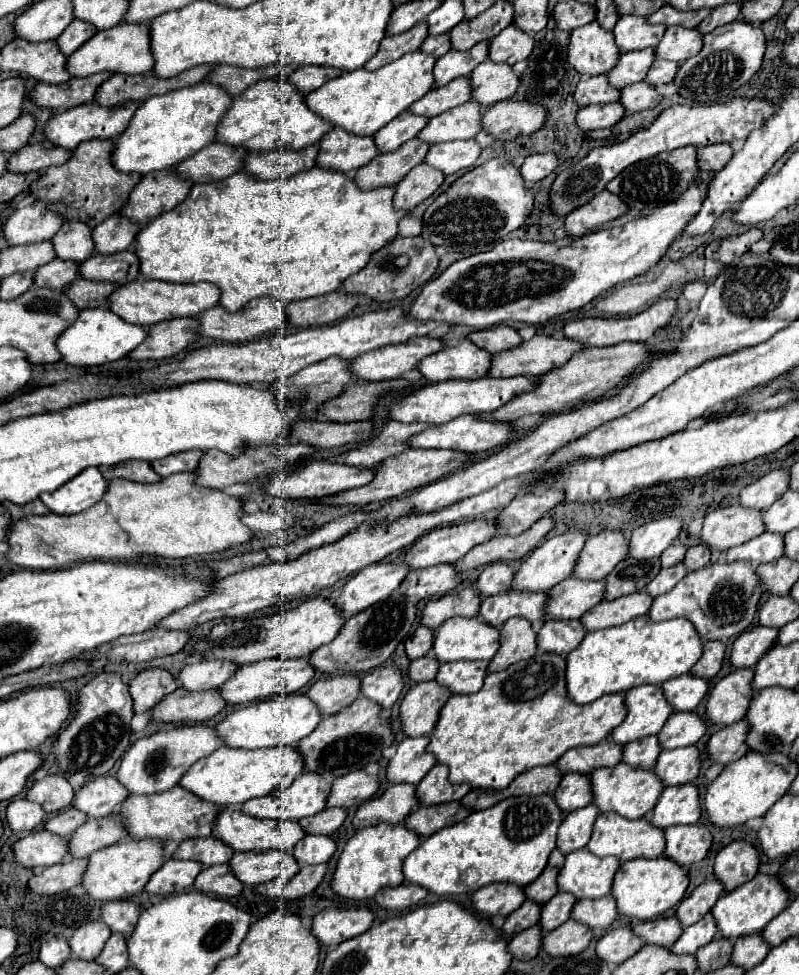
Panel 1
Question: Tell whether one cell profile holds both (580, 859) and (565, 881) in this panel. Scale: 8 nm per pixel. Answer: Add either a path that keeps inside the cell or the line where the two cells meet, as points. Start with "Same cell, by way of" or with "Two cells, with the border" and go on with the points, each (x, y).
Same cell, by way of (573, 870)

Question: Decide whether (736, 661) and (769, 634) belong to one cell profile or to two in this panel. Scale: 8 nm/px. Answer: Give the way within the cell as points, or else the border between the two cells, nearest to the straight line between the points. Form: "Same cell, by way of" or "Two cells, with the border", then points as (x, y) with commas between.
Same cell, by way of (744, 641)

